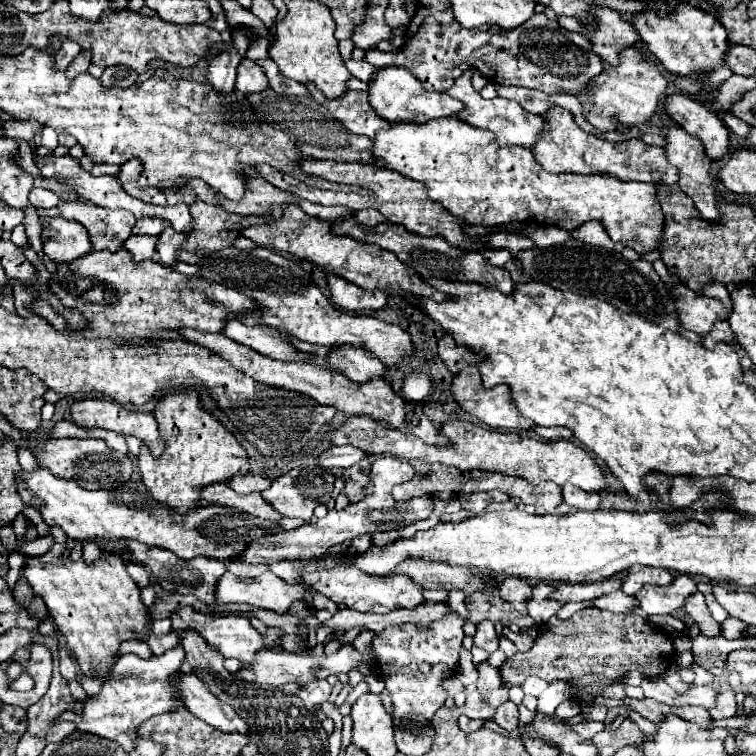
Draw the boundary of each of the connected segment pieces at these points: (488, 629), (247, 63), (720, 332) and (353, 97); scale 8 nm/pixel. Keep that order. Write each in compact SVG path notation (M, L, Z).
M483 620L481 624L477 624L477 634L473 636L473 640L477 648L487 650L487 652L495 652L499 648L499 636L491 620Z
M243 58L241 64L237 66L235 88L243 94L253 94L253 92L261 92L261 90L269 88L269 82L267 82L267 76L263 74L263 70L255 62Z
M719 320L719 322L715 322L715 326L713 326L713 330L709 332L709 336L711 336L713 340L733 342L733 332L731 332L731 328L729 328L729 322L727 322L727 320Z
M305 84L305 88L309 90L309 94L319 104L323 104L329 110L331 116L335 116L353 134L363 134L363 136L369 136L373 140L373 136L375 136L377 130L389 126L389 122L377 118L377 114L369 106L367 92L347 90L341 98L329 100L329 98L323 98L319 94L319 90L317 90L315 84Z

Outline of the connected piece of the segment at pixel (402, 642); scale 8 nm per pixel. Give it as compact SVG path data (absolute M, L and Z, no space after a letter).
M445 614L427 628L403 624L385 628L375 636L375 660L385 680L385 688L393 696L393 718L404 718L407 714L423 714L427 720L433 718L447 698L441 684L457 670L463 636L463 618L457 614Z

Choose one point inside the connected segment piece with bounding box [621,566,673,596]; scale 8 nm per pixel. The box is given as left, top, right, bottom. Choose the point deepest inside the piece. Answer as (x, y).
(636, 577)

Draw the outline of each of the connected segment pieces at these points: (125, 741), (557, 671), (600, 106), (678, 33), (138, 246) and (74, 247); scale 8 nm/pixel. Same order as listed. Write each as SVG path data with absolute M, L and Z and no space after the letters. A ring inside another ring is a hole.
M181 644L173 650L167 650L163 656L153 656L149 660L141 660L135 654L125 654L113 666L113 676L103 682L101 692L91 696L85 702L85 710L81 714L65 712L55 722L71 722L77 724L77 730L89 732L107 740L121 744L125 750L133 750L133 740L137 738L137 726L151 716L177 710L185 706L181 694L169 686L169 676L177 674L181 662L185 660L185 652Z
M585 608L575 612L569 620L553 620L539 626L539 636L529 652L507 658L499 668L505 686L521 686L527 676L539 676L548 685L554 681L571 682L571 658L581 658L591 664L591 672L605 674L606 684L621 680L627 672L639 670L647 678L661 676L671 664L673 644L645 618L635 614L613 614L599 608Z
M625 48L619 52L617 66L605 66L605 70L595 76L587 88L577 94L585 112L584 116L597 130L607 132L613 130L613 118L619 118L625 124L637 124L649 120L659 104L659 98L667 92L669 80L661 68L649 64L641 58L637 48Z
M681 2L677 8L669 10L665 16L655 14L653 10L643 12L641 16L631 16L631 24L641 36L643 46L663 64L671 74L693 74L693 72L713 72L723 62L729 48L725 26L709 12Z
M129 236L129 240L125 240L123 248L133 256L133 260L147 260L147 258L155 258L155 242L157 238L153 236Z
M61 216L49 218L41 226L41 242L45 256L53 262L75 260L91 250L89 236L85 236L85 228Z

